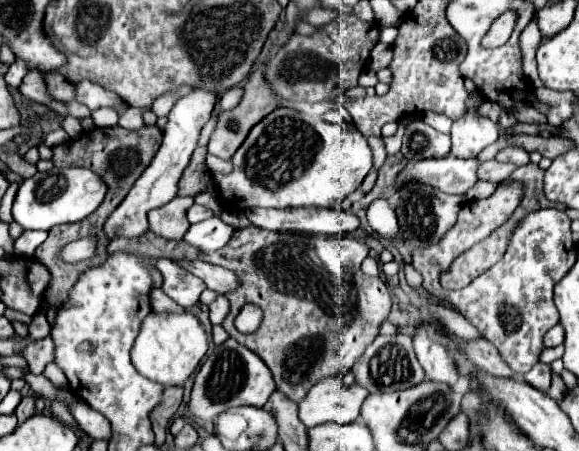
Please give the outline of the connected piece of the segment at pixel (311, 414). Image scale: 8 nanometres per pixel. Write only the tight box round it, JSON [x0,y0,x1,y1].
[300,377,368,427]

